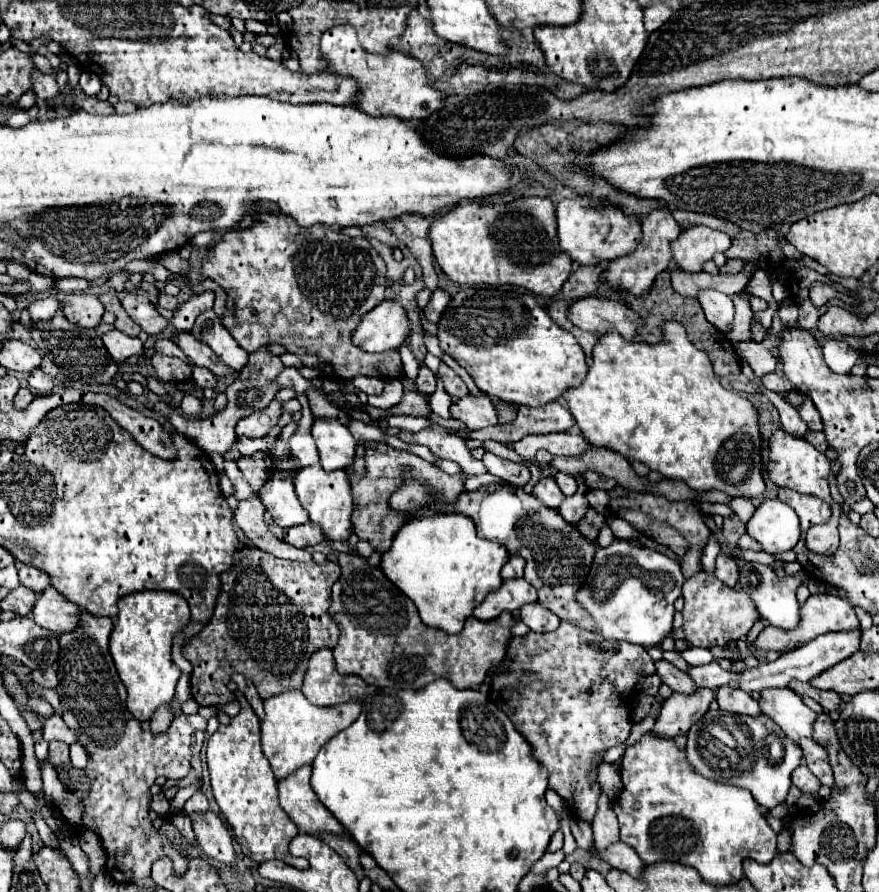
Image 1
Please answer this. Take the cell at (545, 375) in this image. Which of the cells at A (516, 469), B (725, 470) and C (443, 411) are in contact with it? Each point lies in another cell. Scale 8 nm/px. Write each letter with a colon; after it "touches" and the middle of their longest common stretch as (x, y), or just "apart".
A: apart
B: touches (577, 385)
C: apart

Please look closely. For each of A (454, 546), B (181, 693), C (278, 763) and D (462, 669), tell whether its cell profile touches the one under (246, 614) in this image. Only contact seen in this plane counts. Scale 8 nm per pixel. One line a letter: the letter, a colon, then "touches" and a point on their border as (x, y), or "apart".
A: apart
B: touches (190, 686)
C: touches (281, 693)
D: touches (330, 604)

